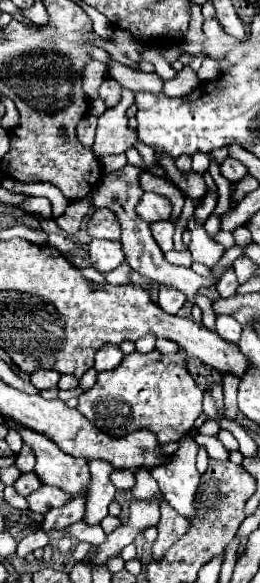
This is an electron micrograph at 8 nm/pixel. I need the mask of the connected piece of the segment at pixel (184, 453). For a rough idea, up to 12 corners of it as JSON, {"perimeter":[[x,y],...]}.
{"perimeter":[[197,443],[181,447],[153,467],[163,499],[191,523],[201,481]]}

